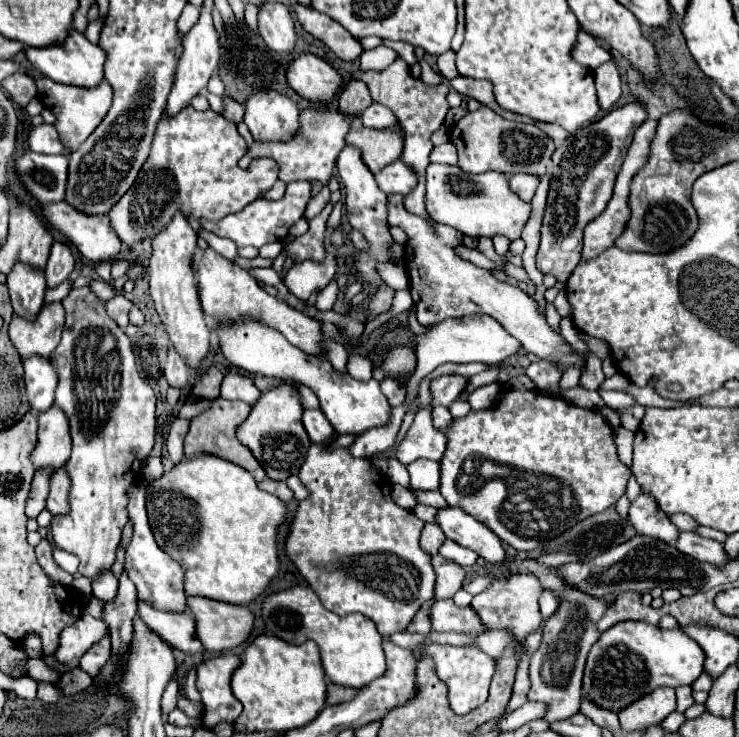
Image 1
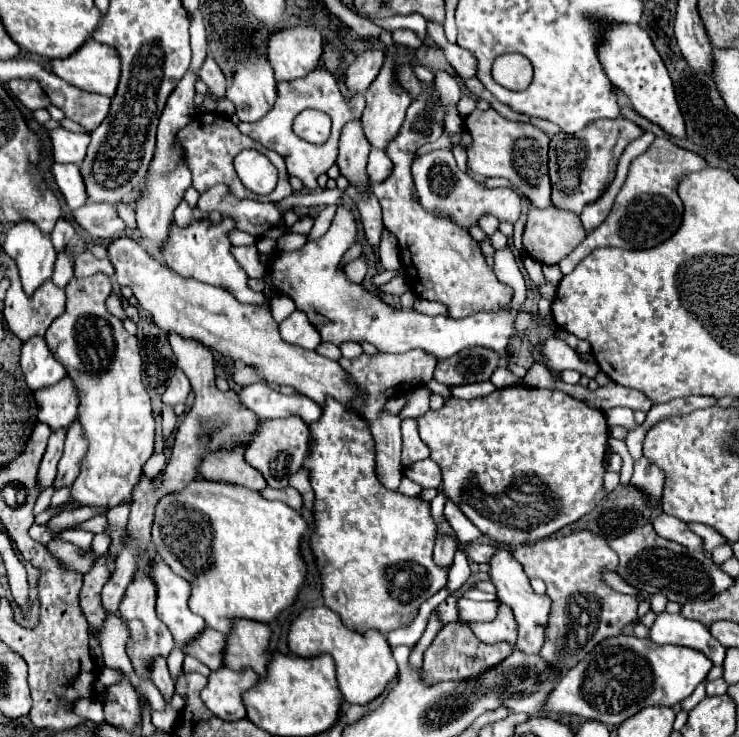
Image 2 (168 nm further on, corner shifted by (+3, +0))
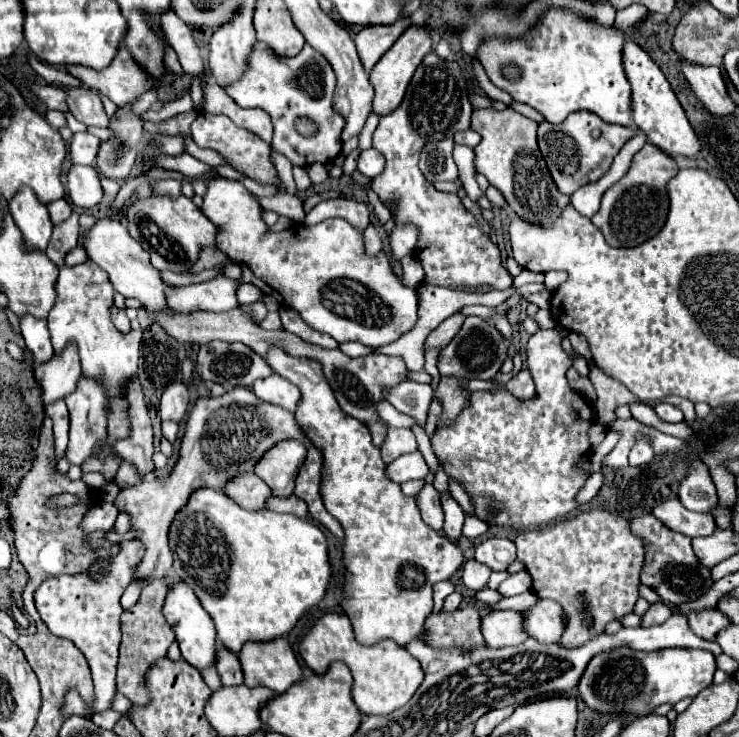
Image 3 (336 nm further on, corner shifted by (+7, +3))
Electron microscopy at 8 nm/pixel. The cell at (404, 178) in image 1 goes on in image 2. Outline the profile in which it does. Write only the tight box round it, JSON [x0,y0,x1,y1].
[367,148,393,182]

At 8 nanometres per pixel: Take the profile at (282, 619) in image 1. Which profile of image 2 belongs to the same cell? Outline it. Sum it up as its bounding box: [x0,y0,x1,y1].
[289,606,399,704]

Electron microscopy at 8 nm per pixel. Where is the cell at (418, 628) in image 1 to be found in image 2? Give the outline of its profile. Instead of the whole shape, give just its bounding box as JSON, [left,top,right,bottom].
[447,550,471,593]

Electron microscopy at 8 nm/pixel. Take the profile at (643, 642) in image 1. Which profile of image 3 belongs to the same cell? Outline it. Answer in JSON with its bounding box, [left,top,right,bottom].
[577,647,715,715]

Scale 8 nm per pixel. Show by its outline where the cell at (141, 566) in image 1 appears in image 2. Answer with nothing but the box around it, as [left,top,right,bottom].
[149,560,207,646]

